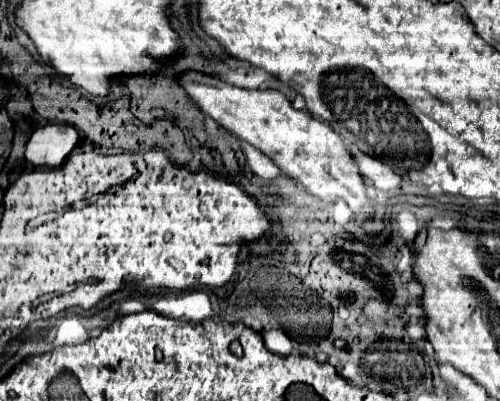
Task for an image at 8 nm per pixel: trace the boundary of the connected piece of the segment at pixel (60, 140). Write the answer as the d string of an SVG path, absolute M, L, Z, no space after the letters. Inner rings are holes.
M47 124L33 130L25 144L25 160L33 166L61 166L75 148L79 136L73 126Z

